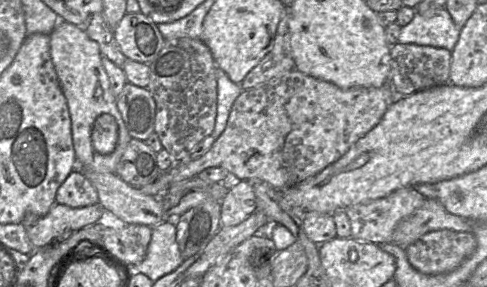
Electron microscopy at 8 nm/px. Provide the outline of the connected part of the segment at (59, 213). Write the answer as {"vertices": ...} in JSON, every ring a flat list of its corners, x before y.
{"vertices":[[55,203,43,216,26,213,21,223,33,246,42,248,54,241,63,240,86,226,97,223,104,213,106,210,100,203,80,208]]}

